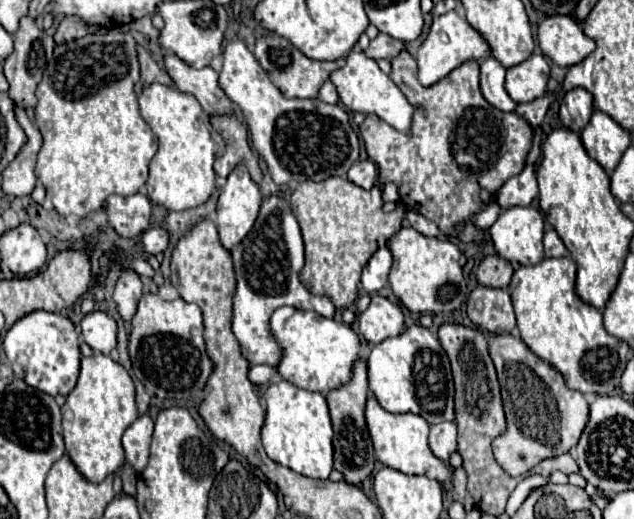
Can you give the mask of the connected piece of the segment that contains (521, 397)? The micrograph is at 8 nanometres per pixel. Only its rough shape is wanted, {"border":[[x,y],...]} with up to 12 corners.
{"border":[[511,333],[489,335],[509,475],[573,449],[589,419],[579,391]]}

